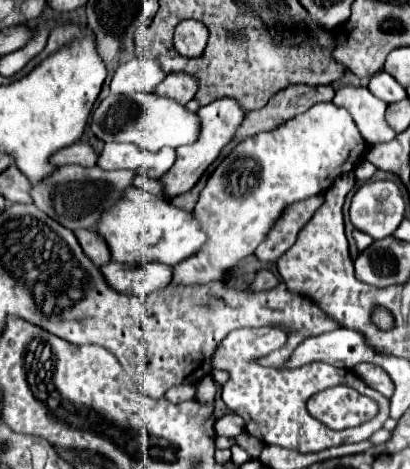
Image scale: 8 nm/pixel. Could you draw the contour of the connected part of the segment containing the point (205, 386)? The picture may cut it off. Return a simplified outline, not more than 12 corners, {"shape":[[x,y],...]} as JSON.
{"shape":[[207,375],[197,385],[197,399],[215,397],[215,381]]}

